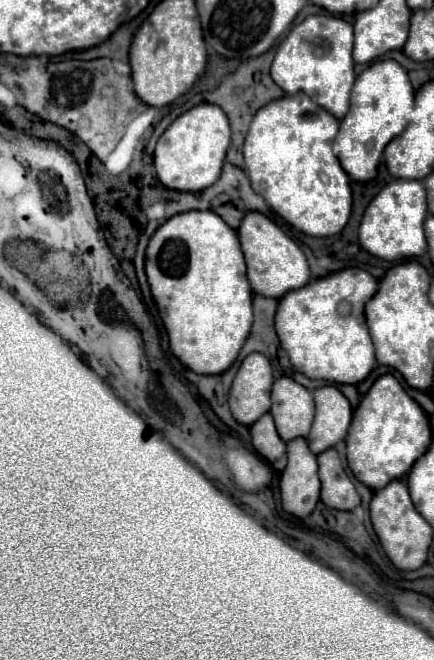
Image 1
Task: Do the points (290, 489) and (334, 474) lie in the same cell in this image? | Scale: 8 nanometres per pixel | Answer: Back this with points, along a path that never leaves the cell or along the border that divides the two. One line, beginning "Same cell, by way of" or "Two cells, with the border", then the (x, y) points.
Two cells, with the border (317, 455), (319, 478)

